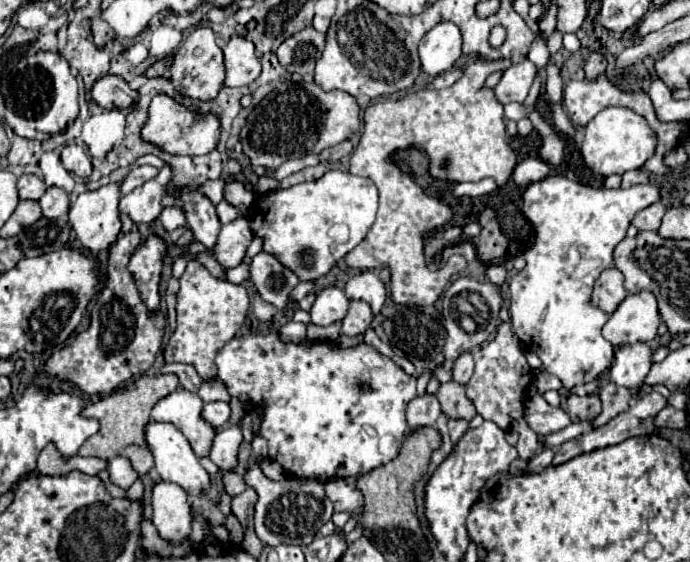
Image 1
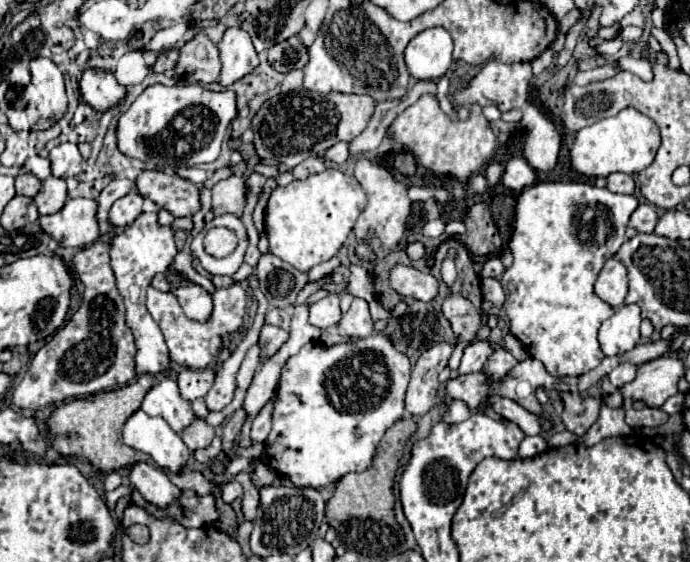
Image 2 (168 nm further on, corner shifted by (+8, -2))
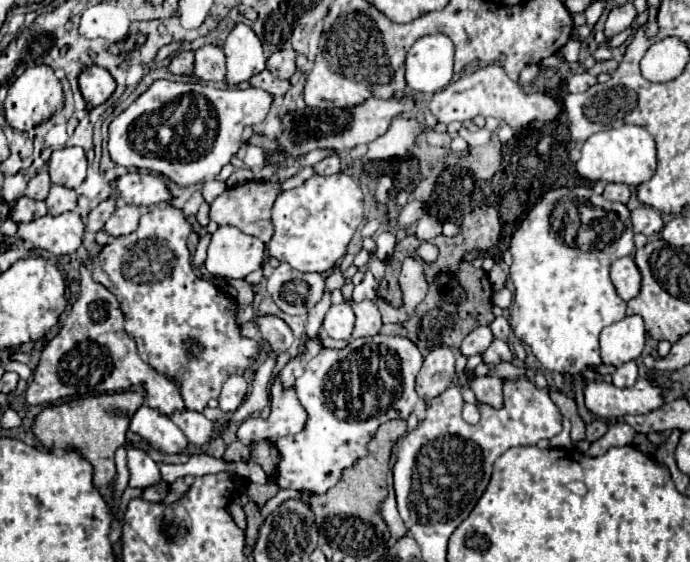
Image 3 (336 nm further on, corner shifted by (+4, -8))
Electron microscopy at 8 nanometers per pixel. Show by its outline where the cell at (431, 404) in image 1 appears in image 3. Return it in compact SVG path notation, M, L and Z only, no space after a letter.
M441 345L428 352L422 370L416 376L416 392L422 400L430 400L444 392L455 377L455 350Z

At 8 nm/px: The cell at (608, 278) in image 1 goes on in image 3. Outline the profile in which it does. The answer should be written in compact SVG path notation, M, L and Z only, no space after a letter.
M624 256L620 260L616 260L610 268L610 278L612 284L616 286L616 292L622 300L632 300L642 286L642 278L640 278L640 270L634 262L634 256Z

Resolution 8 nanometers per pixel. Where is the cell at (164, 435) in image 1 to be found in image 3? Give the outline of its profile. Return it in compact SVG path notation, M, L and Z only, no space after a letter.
M142 404L136 414L132 416L130 430L140 434L152 448L160 450L162 454L178 454L184 452L188 440L184 432L160 410L152 410L148 404Z

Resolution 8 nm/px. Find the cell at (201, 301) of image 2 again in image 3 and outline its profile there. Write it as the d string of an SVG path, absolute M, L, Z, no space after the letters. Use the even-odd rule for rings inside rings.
M170 202L160 204L140 218L140 226L136 232L114 238L100 250L100 254L92 260L92 278L106 286L118 298L126 318L124 328L136 340L140 358L156 368L160 374L178 382L180 390L186 390L186 408L202 412L210 398L218 398L220 388L228 380L228 376L242 376L244 370L256 362L260 350L268 350L268 346L266 342L244 338L240 334L240 326L236 326L236 300L224 294L210 280L194 274L190 266L190 252L186 248L186 238L190 232L192 224L186 220L180 208L172 206ZM166 276L170 276L170 286L156 286L158 282L166 280ZM186 340L192 340L194 346L200 346L200 352L192 356L190 344L186 344Z

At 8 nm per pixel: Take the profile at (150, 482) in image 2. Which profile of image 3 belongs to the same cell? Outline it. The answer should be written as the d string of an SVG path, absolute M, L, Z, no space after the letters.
M128 448L130 460L130 486L132 488L148 488L162 480L158 464L140 448Z

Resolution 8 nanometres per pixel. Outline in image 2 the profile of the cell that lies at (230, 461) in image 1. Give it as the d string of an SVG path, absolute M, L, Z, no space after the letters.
M196 420L190 428L182 432L182 440L192 452L200 448L208 448L212 438L214 438L214 428L208 426L204 420Z

